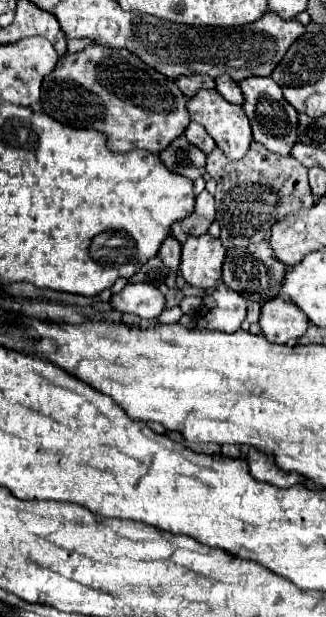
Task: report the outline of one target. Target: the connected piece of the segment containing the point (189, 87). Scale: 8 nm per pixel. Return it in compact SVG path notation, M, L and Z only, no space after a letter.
M193 74L193 76L181 76L181 78L177 78L177 86L179 86L179 90L187 98L191 98L201 88L215 88L215 80L213 78L207 78L207 76Z

